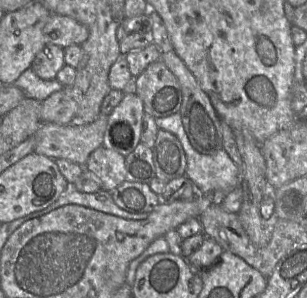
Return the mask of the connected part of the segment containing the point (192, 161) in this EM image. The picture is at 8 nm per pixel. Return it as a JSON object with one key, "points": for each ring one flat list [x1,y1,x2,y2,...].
{"points":[[179,113,154,118,159,129,168,131,179,140,186,158,185,177,197,188,199,194,213,195,221,205,222,195,238,186,239,168,228,153,221,149,214,155,197,152,191,145]]}

